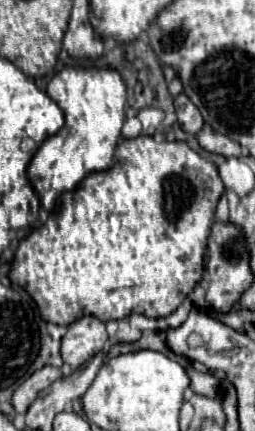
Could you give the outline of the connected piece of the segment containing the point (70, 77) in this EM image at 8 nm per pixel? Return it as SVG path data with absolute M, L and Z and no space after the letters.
M67 65L49 81L47 93L63 109L65 127L63 127L63 131L59 131L59 135L53 135L51 139L43 141L43 147L39 147L39 151L35 153L35 159L29 165L29 179L41 199L41 205L45 209L51 209L55 205L55 199L63 191L75 189L85 175L89 175L93 171L105 171L113 165L113 151L117 147L117 141L121 137L121 127L125 123L127 87L125 87L125 81L117 69Z

